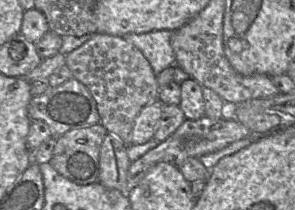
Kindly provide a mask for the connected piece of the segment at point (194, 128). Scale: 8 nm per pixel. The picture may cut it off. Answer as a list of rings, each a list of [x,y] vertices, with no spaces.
[[[203,116],[197,120],[185,119],[184,122],[165,140],[147,151],[143,156],[131,162],[128,169],[128,192],[135,187],[147,171],[160,162],[169,162],[176,167],[188,158],[199,158],[222,150],[229,144],[248,137],[259,137],[234,118],[210,119]]]

